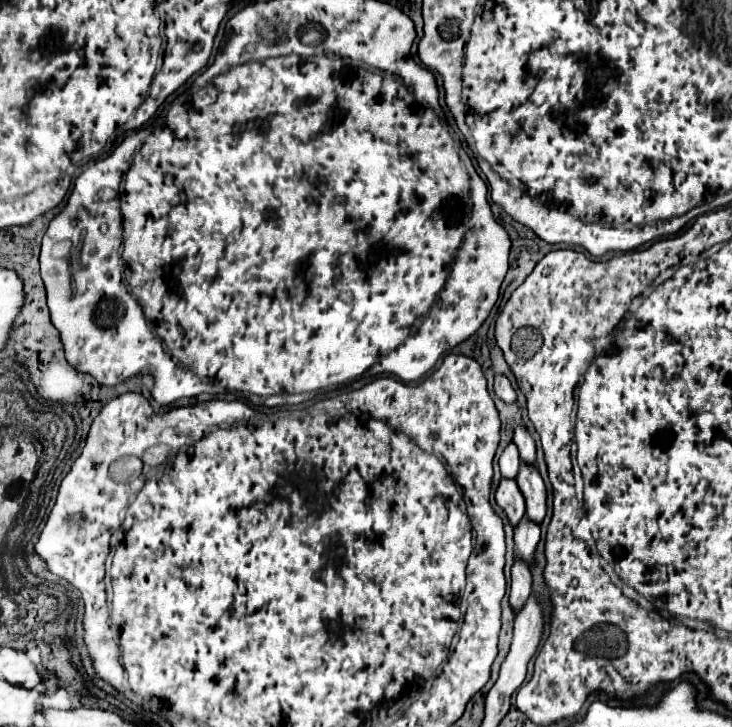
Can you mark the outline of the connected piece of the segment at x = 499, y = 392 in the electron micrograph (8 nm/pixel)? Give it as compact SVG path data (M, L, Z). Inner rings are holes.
M495 374L493 392L495 392L495 396L497 396L497 398L501 398L501 400L503 400L503 402L507 402L507 404L515 402L515 390L513 390L511 382L509 382L505 376L501 376L501 374Z

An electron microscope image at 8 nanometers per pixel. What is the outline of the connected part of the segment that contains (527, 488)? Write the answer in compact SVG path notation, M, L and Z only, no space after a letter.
M521 464L521 472L517 476L517 486L525 498L525 516L541 524L545 518L545 484L537 472L537 468L527 468L527 464Z

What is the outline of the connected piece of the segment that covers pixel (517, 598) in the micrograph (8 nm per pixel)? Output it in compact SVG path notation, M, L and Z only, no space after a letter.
M515 560L513 568L511 568L511 594L509 594L509 604L511 604L511 610L515 614L523 608L529 594L531 594L529 566L521 564L521 560Z

